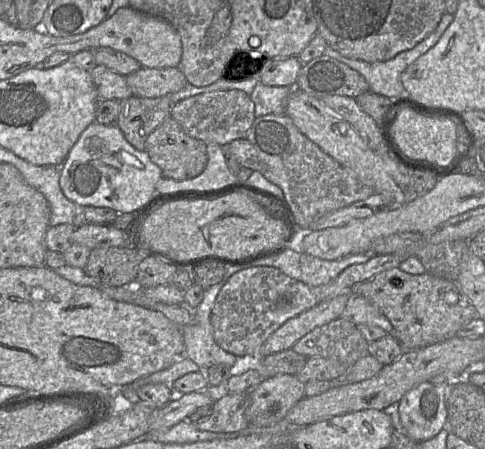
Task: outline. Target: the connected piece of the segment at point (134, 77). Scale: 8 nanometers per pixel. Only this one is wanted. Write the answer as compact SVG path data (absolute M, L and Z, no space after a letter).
M178 67L140 68L125 76L133 96L158 98L179 92L187 85L187 80Z

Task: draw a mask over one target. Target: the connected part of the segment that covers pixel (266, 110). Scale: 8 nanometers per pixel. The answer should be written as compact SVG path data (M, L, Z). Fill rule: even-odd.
M258 82L250 95L256 118L268 114L285 114L288 98L294 90L295 87L267 86Z

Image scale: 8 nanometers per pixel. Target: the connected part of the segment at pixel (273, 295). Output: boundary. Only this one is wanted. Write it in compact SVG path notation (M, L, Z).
M409 253L370 255L365 263L344 269L330 282L311 286L289 277L275 267L249 267L234 273L220 290L211 312L211 325L216 343L235 356L252 355L259 359L259 348L287 320L340 294L353 292L357 284L399 265Z

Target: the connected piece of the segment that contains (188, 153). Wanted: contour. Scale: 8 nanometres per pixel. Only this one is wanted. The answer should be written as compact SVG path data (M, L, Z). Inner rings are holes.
M172 117L167 118L146 139L145 151L162 172L163 177L176 181L192 179L200 175L208 162L205 142L189 136Z

